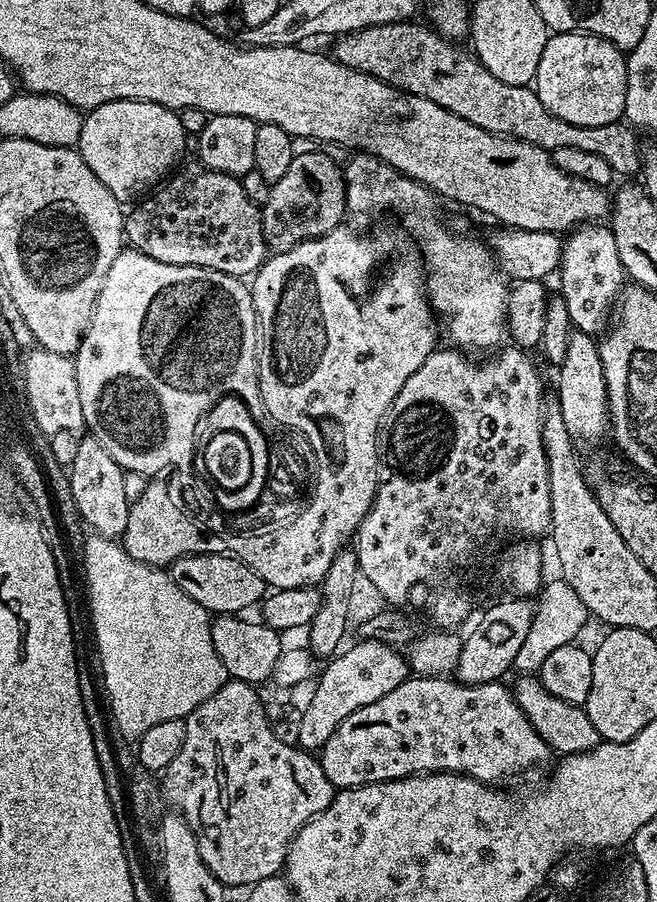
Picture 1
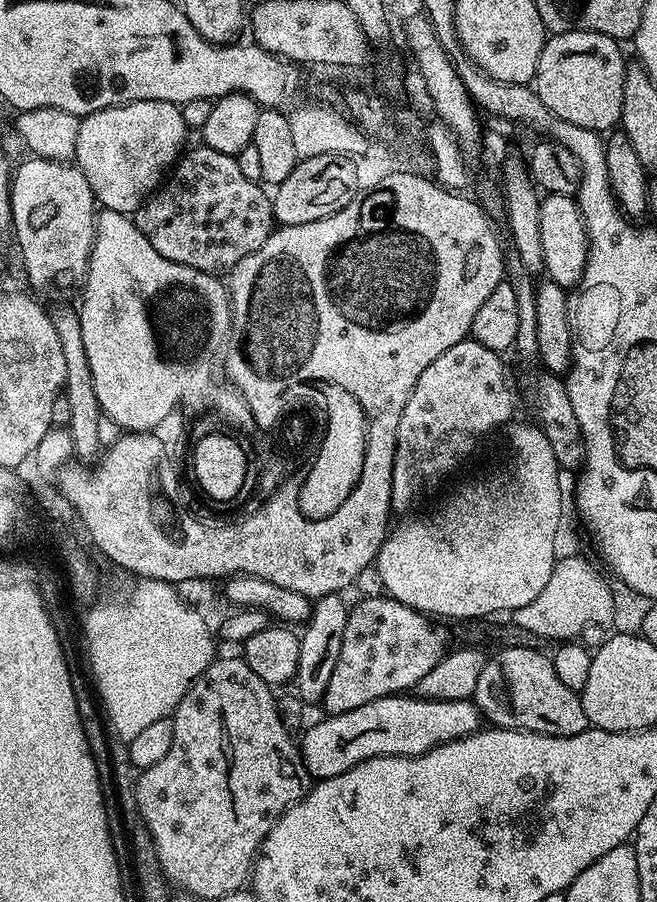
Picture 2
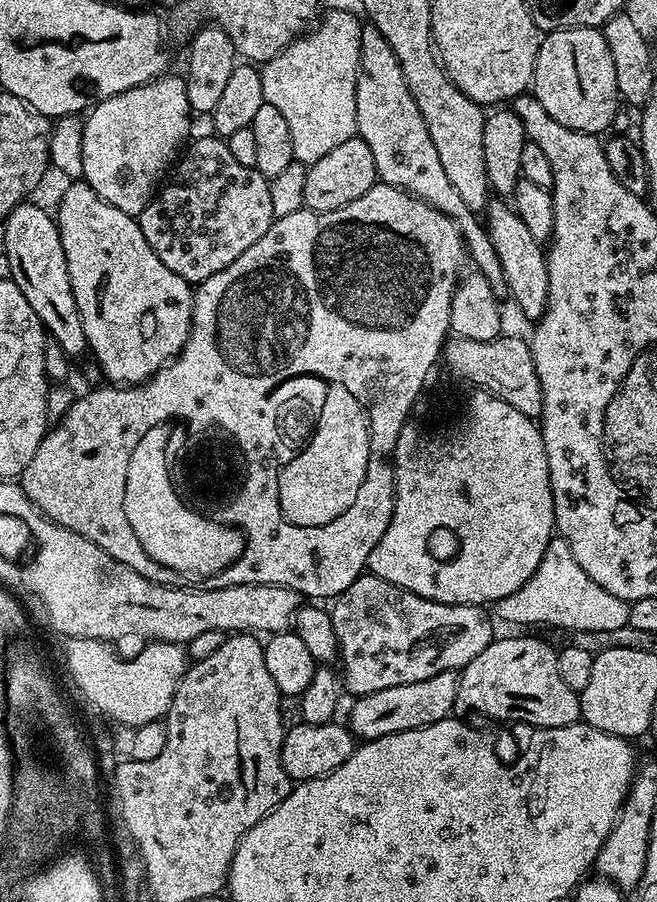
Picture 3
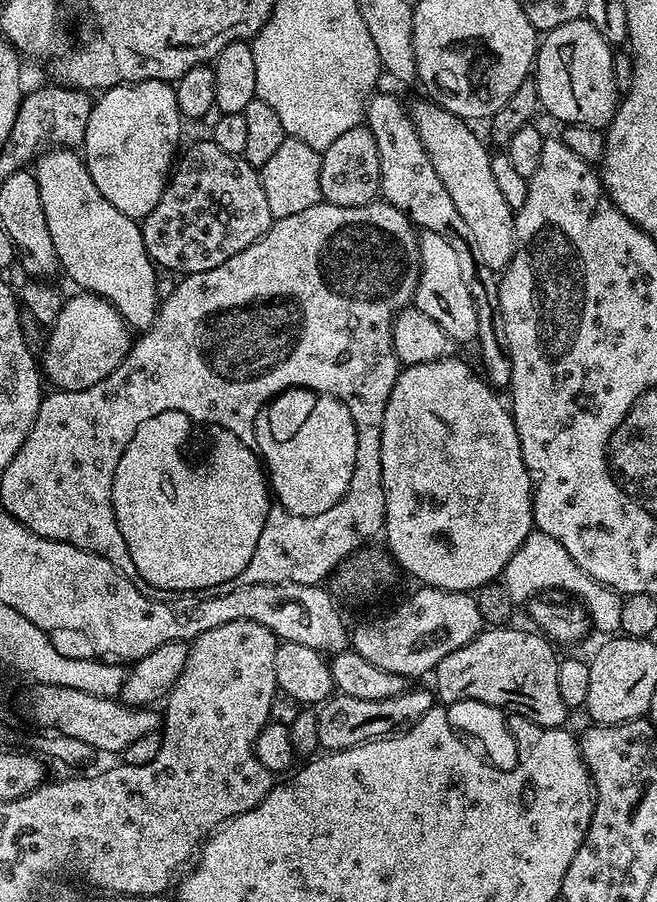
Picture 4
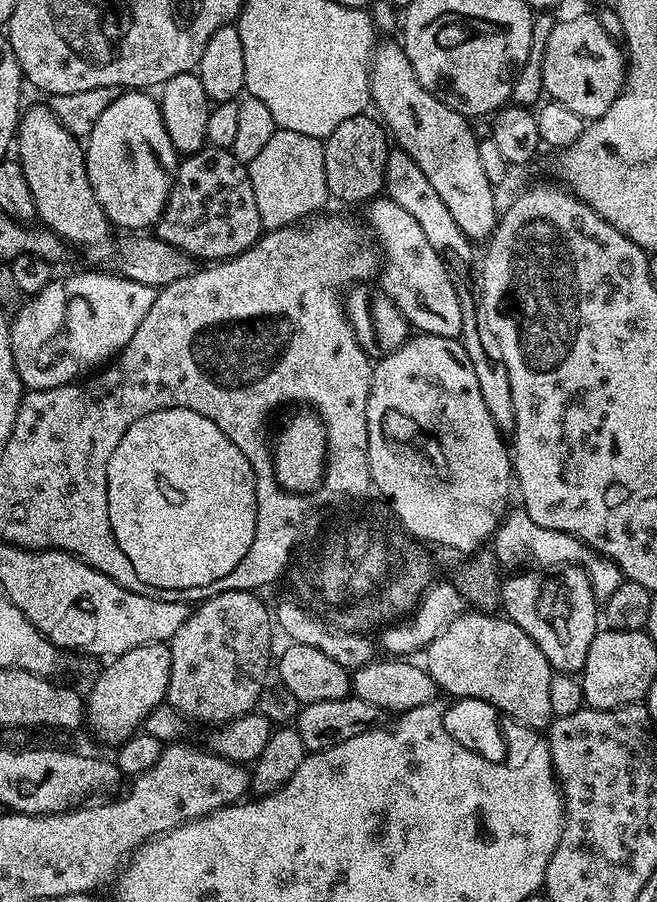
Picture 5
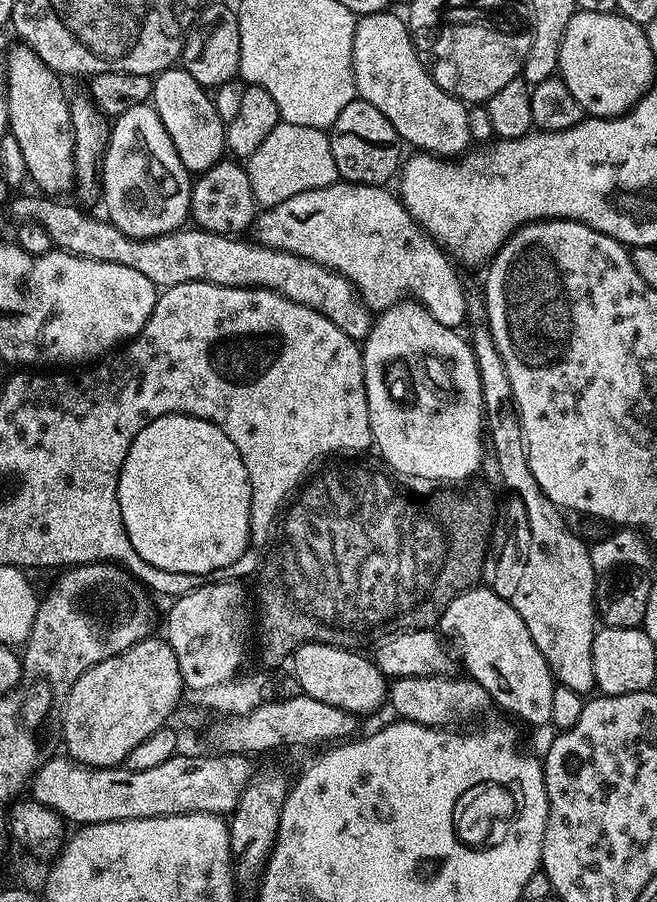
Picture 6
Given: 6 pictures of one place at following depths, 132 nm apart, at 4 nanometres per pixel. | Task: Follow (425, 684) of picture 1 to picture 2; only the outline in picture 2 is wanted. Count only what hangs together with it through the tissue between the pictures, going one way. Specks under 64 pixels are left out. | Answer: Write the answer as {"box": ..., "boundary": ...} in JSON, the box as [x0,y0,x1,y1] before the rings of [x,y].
{"box":[298,694,482,780],"boundary":[[[393,694],[383,696],[374,702],[366,702],[366,706],[358,706],[354,710],[346,710],[346,714],[337,716],[325,715],[316,725],[305,727],[298,740],[300,757],[309,777],[316,780],[334,778],[338,774],[346,774],[358,762],[366,762],[370,758],[379,756],[421,756],[440,744],[451,740],[461,740],[471,732],[481,727],[482,717],[479,708],[472,700],[459,700],[458,702],[442,702],[441,700],[426,700],[415,694]]]}

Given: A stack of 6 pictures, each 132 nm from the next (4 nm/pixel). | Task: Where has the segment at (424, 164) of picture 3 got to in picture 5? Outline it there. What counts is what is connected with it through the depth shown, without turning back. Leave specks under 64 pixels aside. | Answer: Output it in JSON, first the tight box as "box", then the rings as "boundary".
{"box":[384,150,473,262],"boundary":[[[399,150],[389,151],[384,175],[384,192],[387,199],[402,206],[402,210],[406,210],[411,223],[422,226],[422,231],[429,239],[430,245],[443,255],[445,261],[452,262],[452,260],[471,258],[473,245],[465,236],[464,231],[456,225],[454,218],[450,218],[450,210],[446,210],[446,202],[442,202],[442,198],[438,198],[438,190],[434,190],[434,186],[430,186],[430,178],[426,178],[426,174],[422,174],[422,170],[418,166],[418,162],[414,162],[414,158],[410,158],[405,152]]]}

